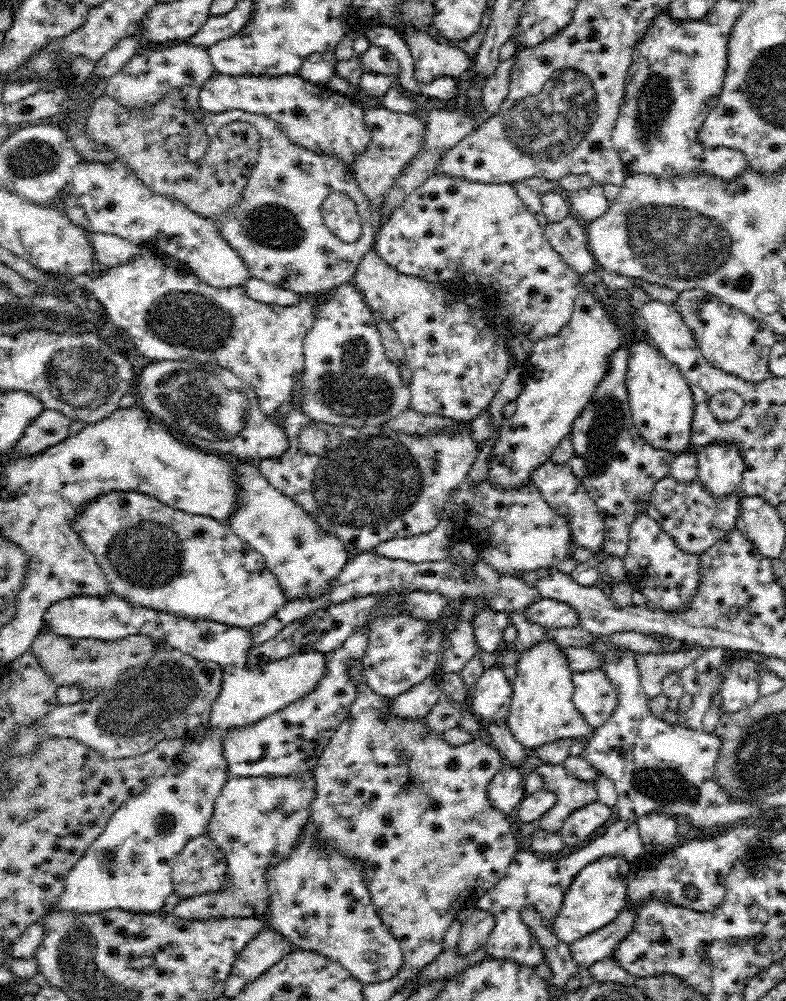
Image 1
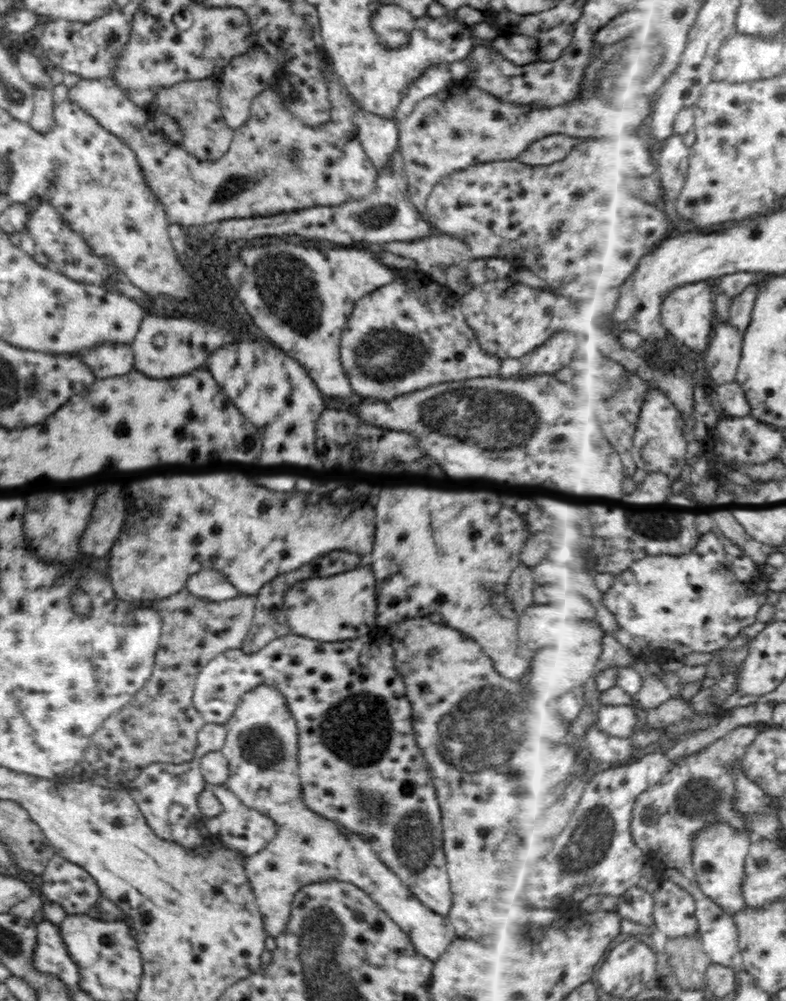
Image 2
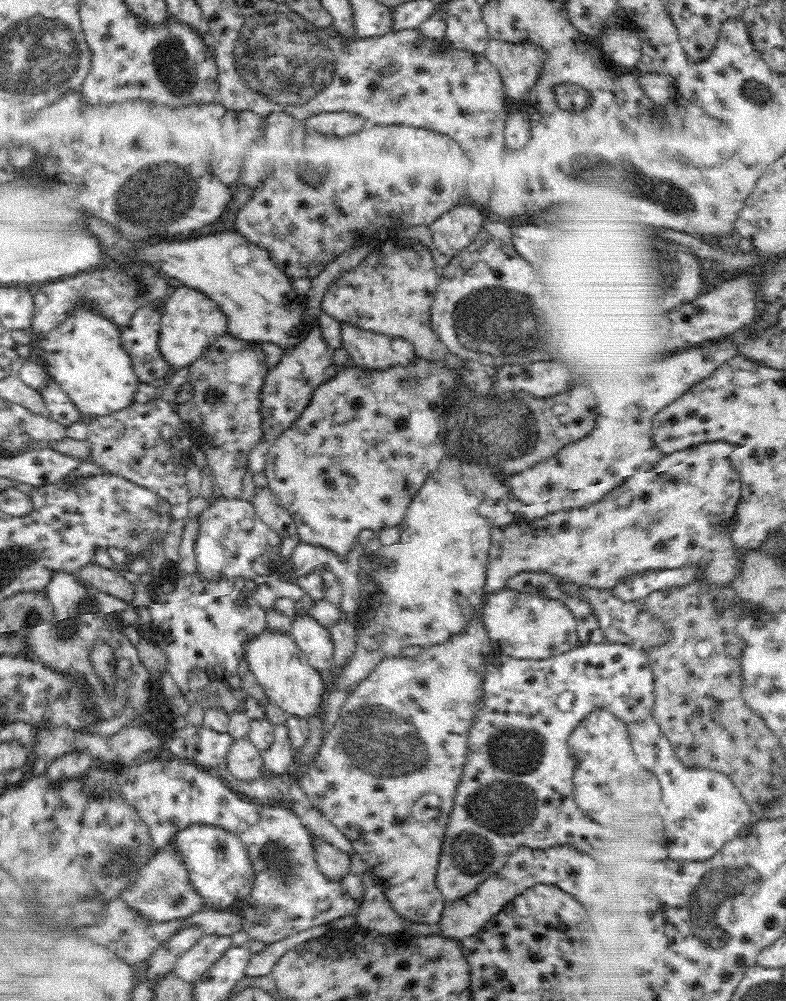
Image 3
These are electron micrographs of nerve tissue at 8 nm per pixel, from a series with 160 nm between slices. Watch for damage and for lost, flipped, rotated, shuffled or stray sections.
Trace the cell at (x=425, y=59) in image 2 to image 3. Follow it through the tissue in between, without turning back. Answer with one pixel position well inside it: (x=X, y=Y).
(x=517, y=65)

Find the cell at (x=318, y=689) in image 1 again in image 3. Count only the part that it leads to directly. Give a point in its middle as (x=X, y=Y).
(x=517, y=795)

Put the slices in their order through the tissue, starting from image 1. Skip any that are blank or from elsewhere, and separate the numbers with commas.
1, 3, 2

